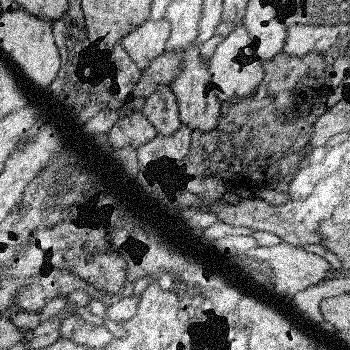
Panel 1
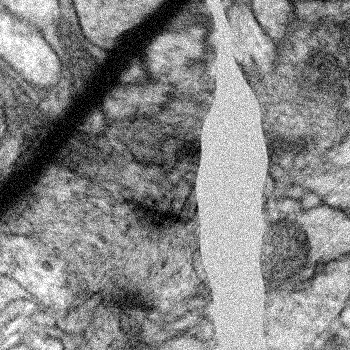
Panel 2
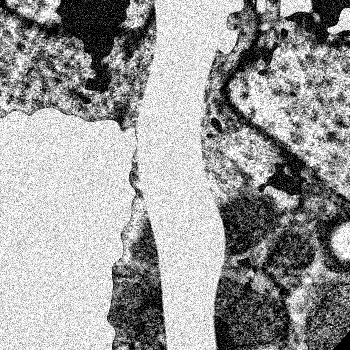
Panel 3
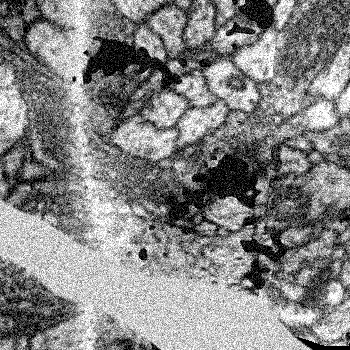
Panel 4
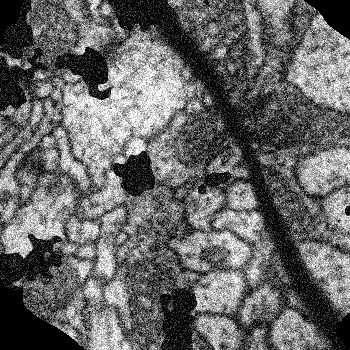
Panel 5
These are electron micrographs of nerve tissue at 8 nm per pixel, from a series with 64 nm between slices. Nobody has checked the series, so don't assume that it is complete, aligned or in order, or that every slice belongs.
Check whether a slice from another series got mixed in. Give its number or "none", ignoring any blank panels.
3

